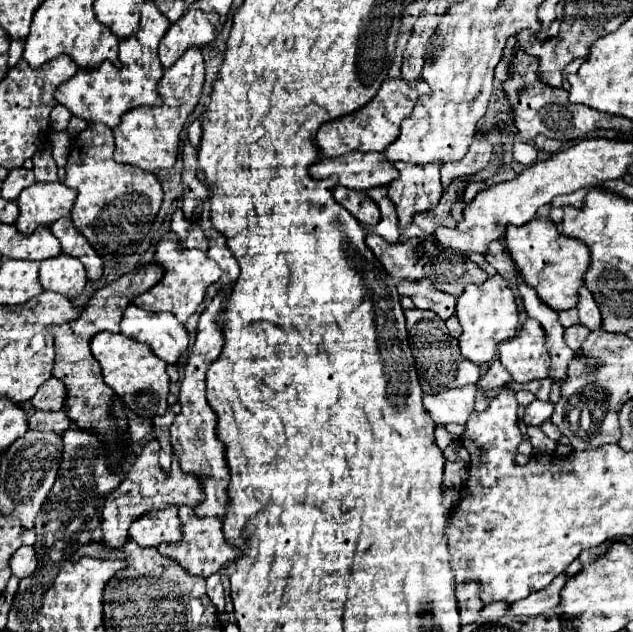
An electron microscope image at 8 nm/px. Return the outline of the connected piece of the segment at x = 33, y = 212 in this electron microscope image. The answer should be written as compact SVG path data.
M36 182L20 192L18 220L20 232L30 232L38 226L50 226L62 216L70 216L76 190L62 182Z

